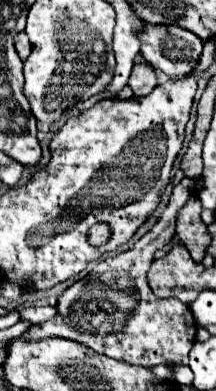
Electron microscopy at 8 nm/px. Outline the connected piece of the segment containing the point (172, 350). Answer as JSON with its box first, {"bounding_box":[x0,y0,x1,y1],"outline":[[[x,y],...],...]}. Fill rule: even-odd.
{"bounding_box":[20,180,196,366],"outline":[[[180,180],[170,196],[168,208],[162,212],[154,228],[136,242],[136,268],[120,266],[116,278],[82,278],[70,286],[56,302],[58,314],[42,326],[30,326],[20,338],[26,342],[38,342],[44,338],[68,338],[76,340],[98,354],[106,354],[116,360],[158,366],[158,364],[188,364],[188,352],[194,344],[196,322],[190,308],[176,298],[158,298],[146,280],[148,266],[154,262],[154,254],[172,242],[176,236],[176,218],[186,200],[194,196],[194,180]]]}

